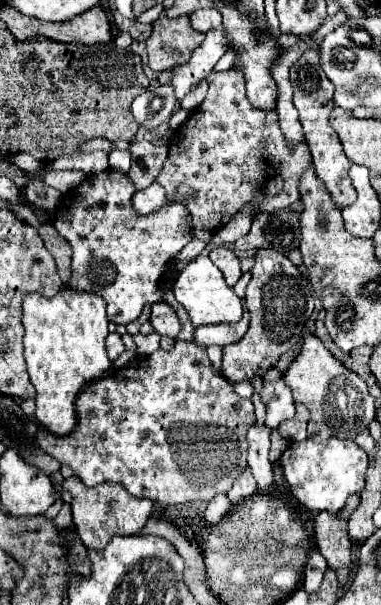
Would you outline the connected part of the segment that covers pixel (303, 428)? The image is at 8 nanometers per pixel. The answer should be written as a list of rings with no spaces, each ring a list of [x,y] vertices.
[[[297,403],[295,417],[289,421],[283,421],[277,429],[279,429],[281,437],[285,437],[285,439],[303,441],[303,439],[307,439],[307,419],[309,419],[309,411],[305,409],[305,405]]]

